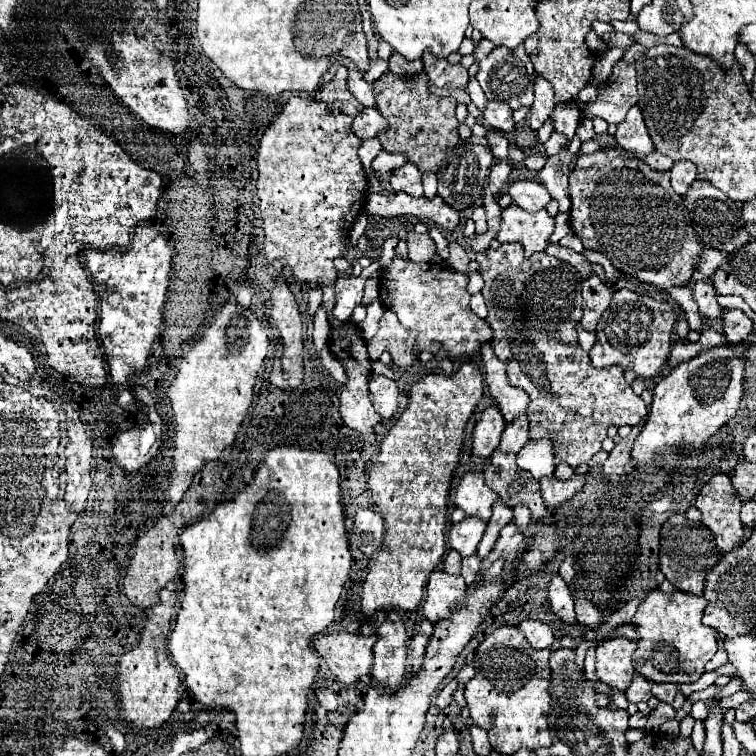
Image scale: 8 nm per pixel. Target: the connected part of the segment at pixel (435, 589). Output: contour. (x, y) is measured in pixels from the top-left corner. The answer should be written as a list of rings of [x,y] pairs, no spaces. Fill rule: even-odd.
[[[435,571],[427,583],[427,597],[421,607],[423,615],[437,623],[445,617],[451,617],[453,609],[461,605],[461,599],[467,593],[467,585],[461,575],[449,575],[445,571]]]

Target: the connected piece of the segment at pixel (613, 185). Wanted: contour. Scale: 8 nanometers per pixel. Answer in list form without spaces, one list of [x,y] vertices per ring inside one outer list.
[[[605,151],[593,155],[577,155],[575,167],[569,173],[571,193],[571,229],[579,235],[585,249],[599,251],[625,275],[657,285],[661,289],[689,285],[703,245],[695,237],[691,217],[681,195],[671,189],[669,171],[653,171],[645,161],[629,155],[609,157]]]

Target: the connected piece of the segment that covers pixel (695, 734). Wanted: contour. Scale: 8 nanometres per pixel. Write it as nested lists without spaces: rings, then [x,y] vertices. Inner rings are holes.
[[[702,720],[695,721],[693,732],[691,734],[691,739],[693,741],[693,746],[695,750],[701,755],[705,740],[704,723]]]

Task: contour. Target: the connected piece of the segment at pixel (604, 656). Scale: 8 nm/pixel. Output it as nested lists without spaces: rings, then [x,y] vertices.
[[[625,637],[605,639],[603,645],[597,647],[597,679],[611,689],[625,691],[635,675],[631,665],[633,651],[635,643]]]

